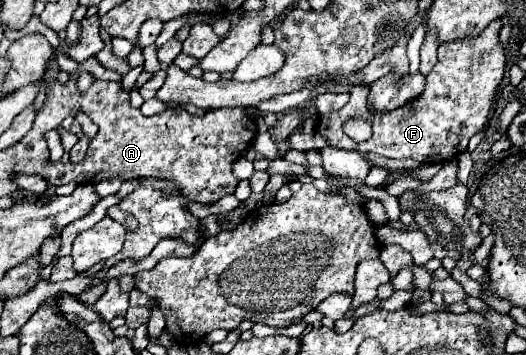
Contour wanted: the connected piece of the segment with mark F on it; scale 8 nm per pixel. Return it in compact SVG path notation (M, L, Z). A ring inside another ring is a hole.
M494 20L486 26L486 30L476 38L456 40L450 44L442 44L438 50L438 62L432 68L432 72L426 76L426 88L422 96L414 98L406 106L400 106L386 114L372 114L368 110L366 86L356 86L350 92L350 100L344 108L332 114L320 116L316 130L328 138L328 142L336 148L348 148L348 150L362 150L362 152L376 152L386 158L394 160L416 160L416 162L448 162L458 158L466 146L468 140L480 132L490 116L492 98L498 90L498 84L504 78L504 66L506 56L498 42L502 22ZM350 118L368 118L372 120L372 138L362 144L354 144L346 132L344 122Z

